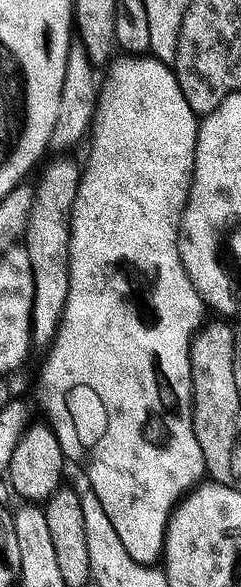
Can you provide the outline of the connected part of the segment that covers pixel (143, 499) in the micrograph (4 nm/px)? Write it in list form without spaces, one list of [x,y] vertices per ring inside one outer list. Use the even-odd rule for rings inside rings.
[[[124,55],[110,65],[101,84],[99,111],[90,137],[91,157],[83,168],[81,190],[77,194],[77,206],[73,218],[73,242],[71,243],[71,273],[65,285],[67,305],[63,308],[63,321],[59,324],[59,333],[55,336],[55,345],[43,364],[43,373],[39,376],[39,404],[43,407],[46,423],[57,434],[61,450],[68,461],[83,467],[87,475],[90,491],[105,506],[109,522],[113,522],[117,535],[121,538],[125,550],[129,550],[135,562],[158,565],[164,559],[167,547],[167,527],[171,514],[179,507],[179,501],[204,483],[207,476],[205,458],[201,446],[197,446],[195,437],[195,414],[191,399],[191,342],[196,332],[205,323],[205,305],[197,294],[183,261],[181,233],[183,230],[183,212],[187,209],[187,200],[191,197],[191,183],[195,177],[195,151],[199,141],[200,117],[185,102],[181,86],[174,71],[168,65],[146,55]]]

